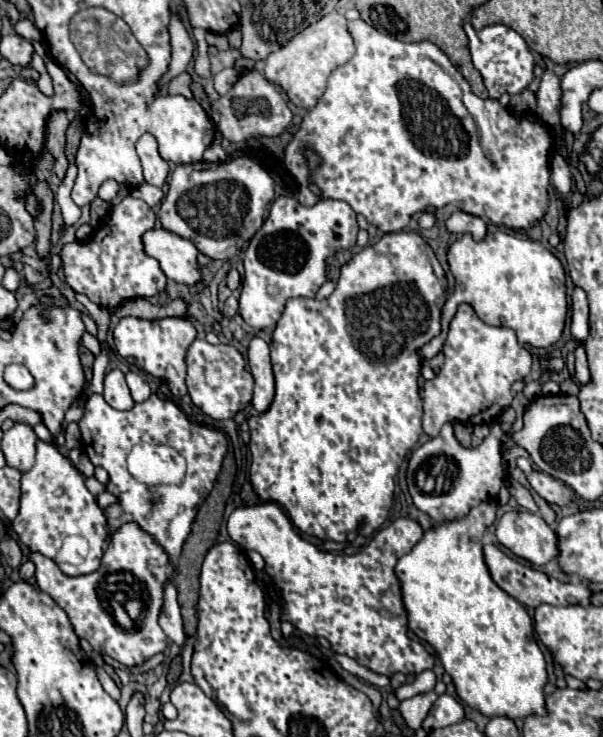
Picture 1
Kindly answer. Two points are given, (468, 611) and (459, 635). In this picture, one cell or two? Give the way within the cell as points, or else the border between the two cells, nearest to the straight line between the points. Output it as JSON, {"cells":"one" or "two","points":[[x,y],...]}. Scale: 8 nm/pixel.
{"cells":"one","points":[[461,636]]}

